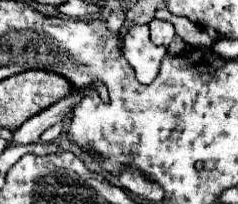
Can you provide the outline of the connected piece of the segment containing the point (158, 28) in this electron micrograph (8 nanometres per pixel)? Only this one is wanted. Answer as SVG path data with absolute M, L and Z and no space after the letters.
M154 19L150 23L150 35L152 35L152 43L154 45L170 45L170 41L174 39L174 25L170 21L160 21L160 19Z

